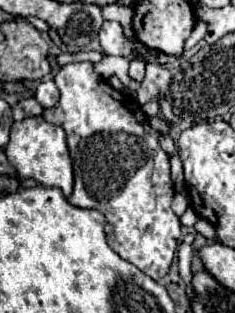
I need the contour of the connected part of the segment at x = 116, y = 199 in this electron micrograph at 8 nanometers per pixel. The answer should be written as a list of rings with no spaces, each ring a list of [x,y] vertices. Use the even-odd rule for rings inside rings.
[[[77,61],[63,65],[55,75],[55,85],[59,87],[61,99],[57,107],[43,111],[43,119],[61,127],[67,135],[75,173],[75,189],[69,203],[81,209],[101,211],[105,215],[105,233],[111,249],[159,281],[167,275],[175,259],[181,223],[171,209],[175,187],[169,171],[169,155],[161,149],[157,131],[151,129],[139,103],[115,91],[95,73],[93,63]],[[99,133],[113,137],[113,145],[107,143],[107,147],[115,147],[115,151],[101,151],[101,137],[93,137]],[[115,133],[129,133],[133,137],[115,137]]]

